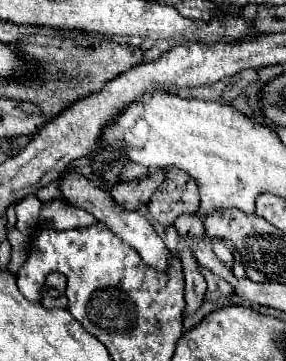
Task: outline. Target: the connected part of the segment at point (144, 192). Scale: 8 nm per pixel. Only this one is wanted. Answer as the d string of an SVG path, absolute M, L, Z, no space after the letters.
M157 171L155 175L147 175L143 179L133 179L127 183L115 185L109 193L115 203L119 203L125 211L137 211L141 205L147 205L153 191L161 183L165 171Z

